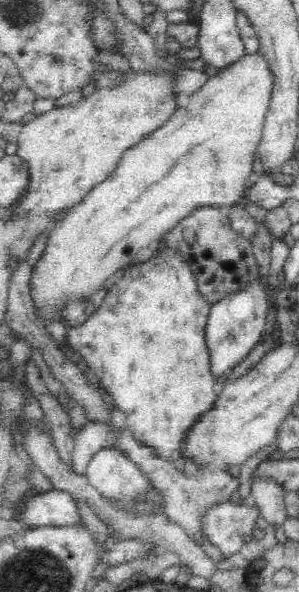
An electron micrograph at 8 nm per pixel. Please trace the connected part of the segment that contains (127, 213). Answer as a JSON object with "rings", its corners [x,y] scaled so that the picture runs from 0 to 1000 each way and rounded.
{"rings":[[[870,90],[826,91],[779,113],[739,117],[659,157],[612,167],[585,194],[405,265],[368,299],[311,319],[184,380],[157,429],[104,468],[104,500],[140,535],[184,535],[174,519],[224,497],[294,497],[368,471],[431,436],[455,432],[559,385],[579,383],[649,350],[679,345],[769,348],[796,341],[843,291],[846,269],[876,233],[883,194],[910,130]]]}

